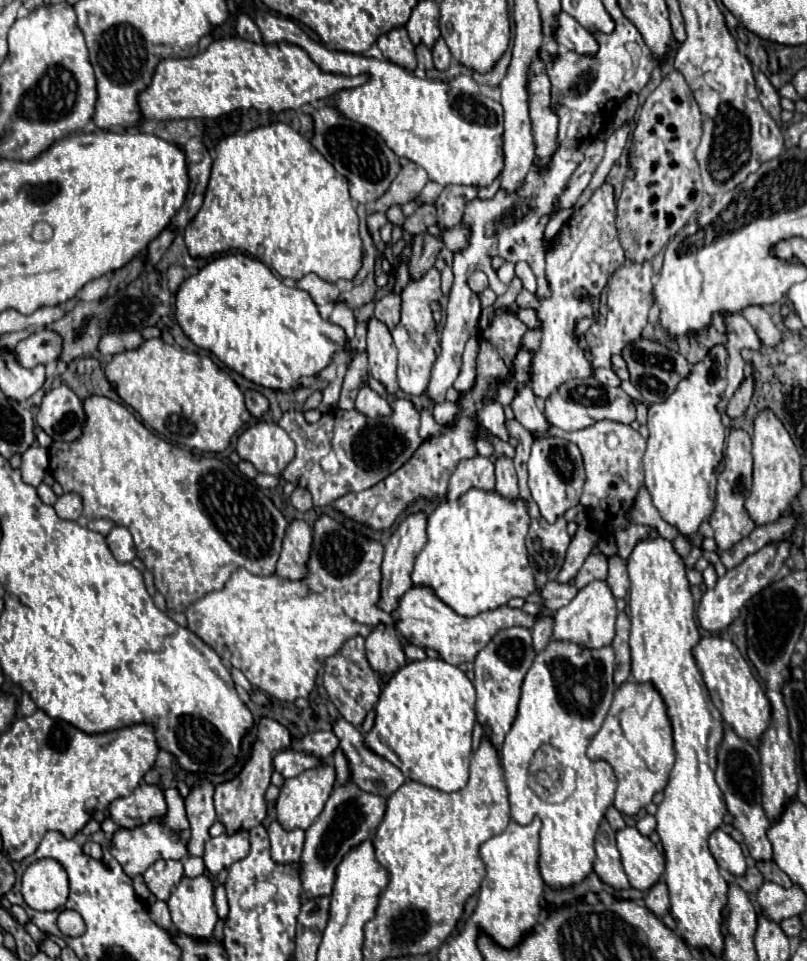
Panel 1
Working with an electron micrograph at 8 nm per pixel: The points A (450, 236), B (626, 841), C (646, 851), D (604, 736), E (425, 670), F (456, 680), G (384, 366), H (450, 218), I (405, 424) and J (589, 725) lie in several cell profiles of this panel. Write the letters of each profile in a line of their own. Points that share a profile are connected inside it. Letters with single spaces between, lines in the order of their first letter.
A
B C
D
E F
G
H
I
J

